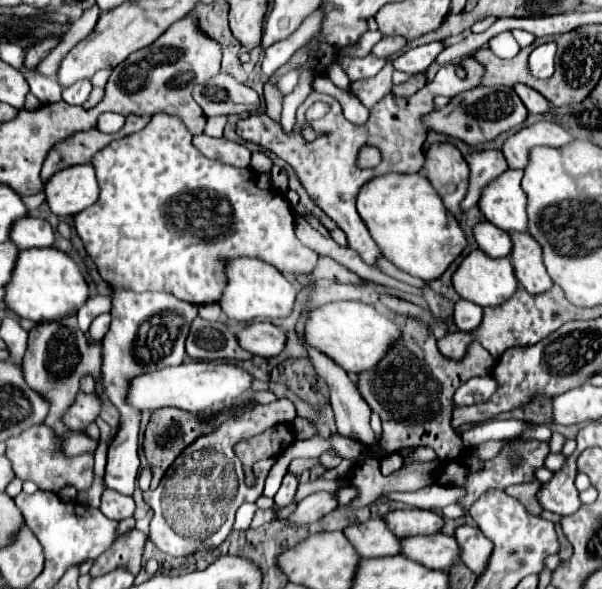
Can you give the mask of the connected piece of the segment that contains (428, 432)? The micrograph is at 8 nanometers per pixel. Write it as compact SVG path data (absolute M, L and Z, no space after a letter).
M393 316L393 322L401 330L399 342L387 350L375 368L361 372L357 380L359 394L383 420L381 446L387 452L429 446L437 452L441 462L457 460L465 446L455 430L451 430L453 394L469 378L487 376L495 358L491 358L479 342L471 342L463 360L449 360L437 350L437 338L425 322L403 316Z

